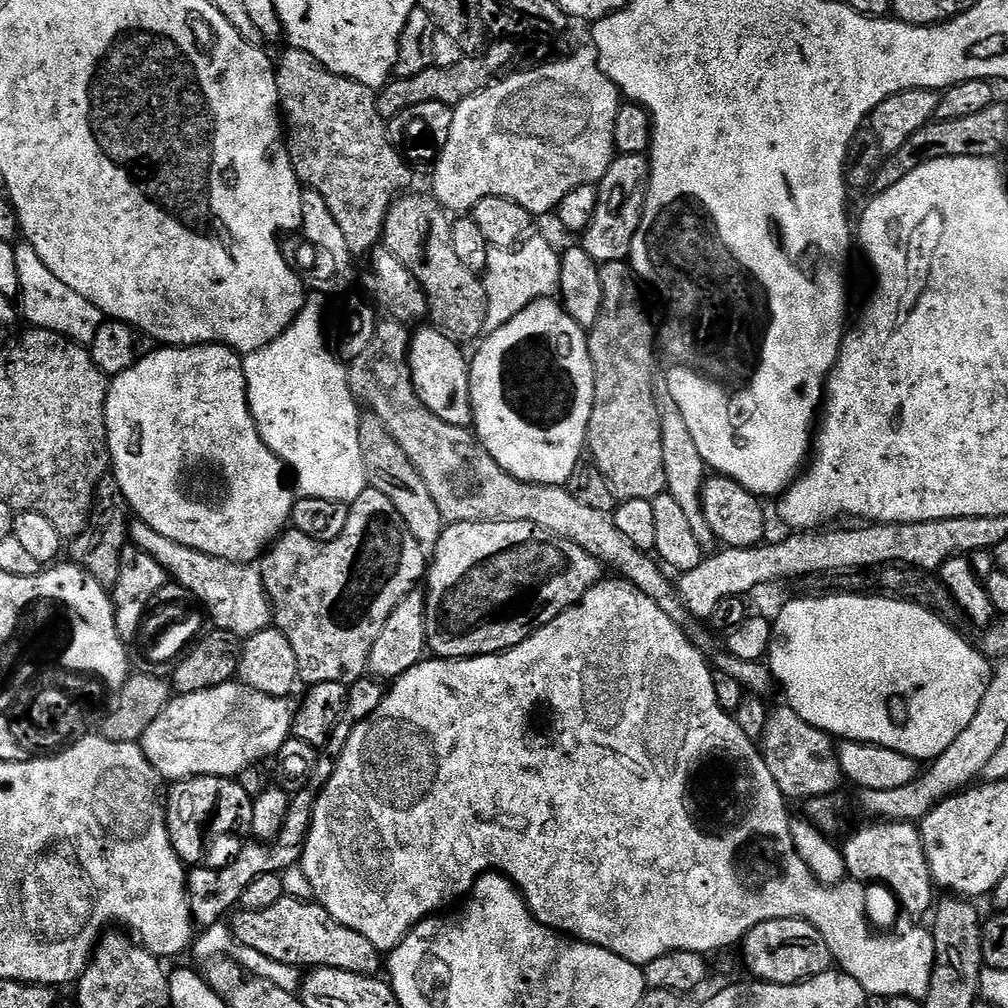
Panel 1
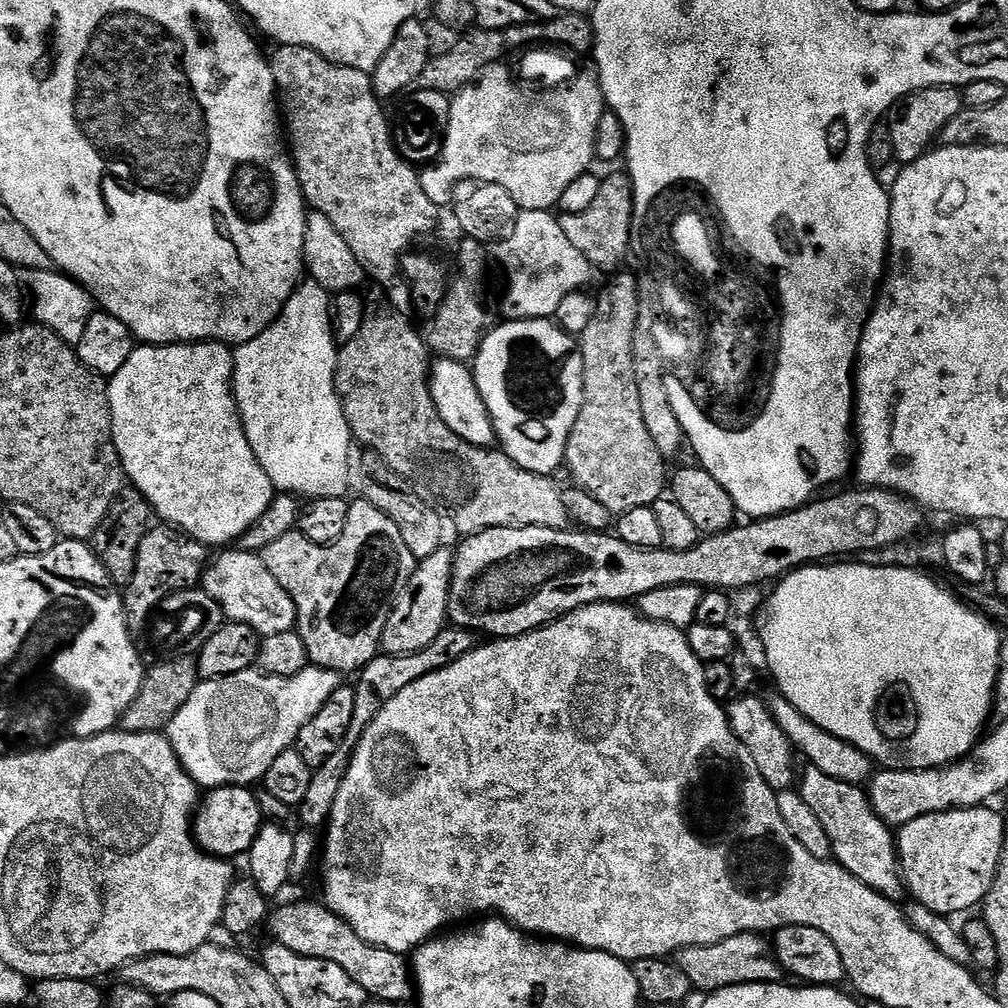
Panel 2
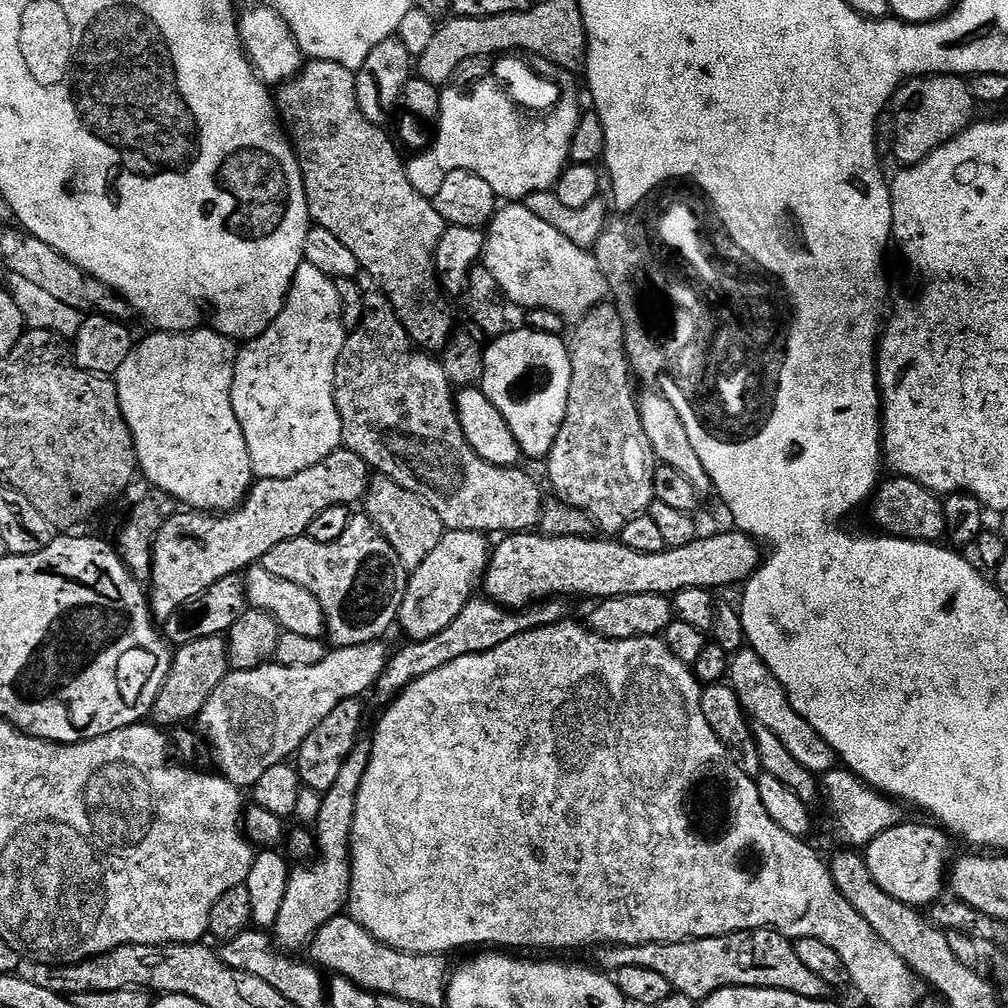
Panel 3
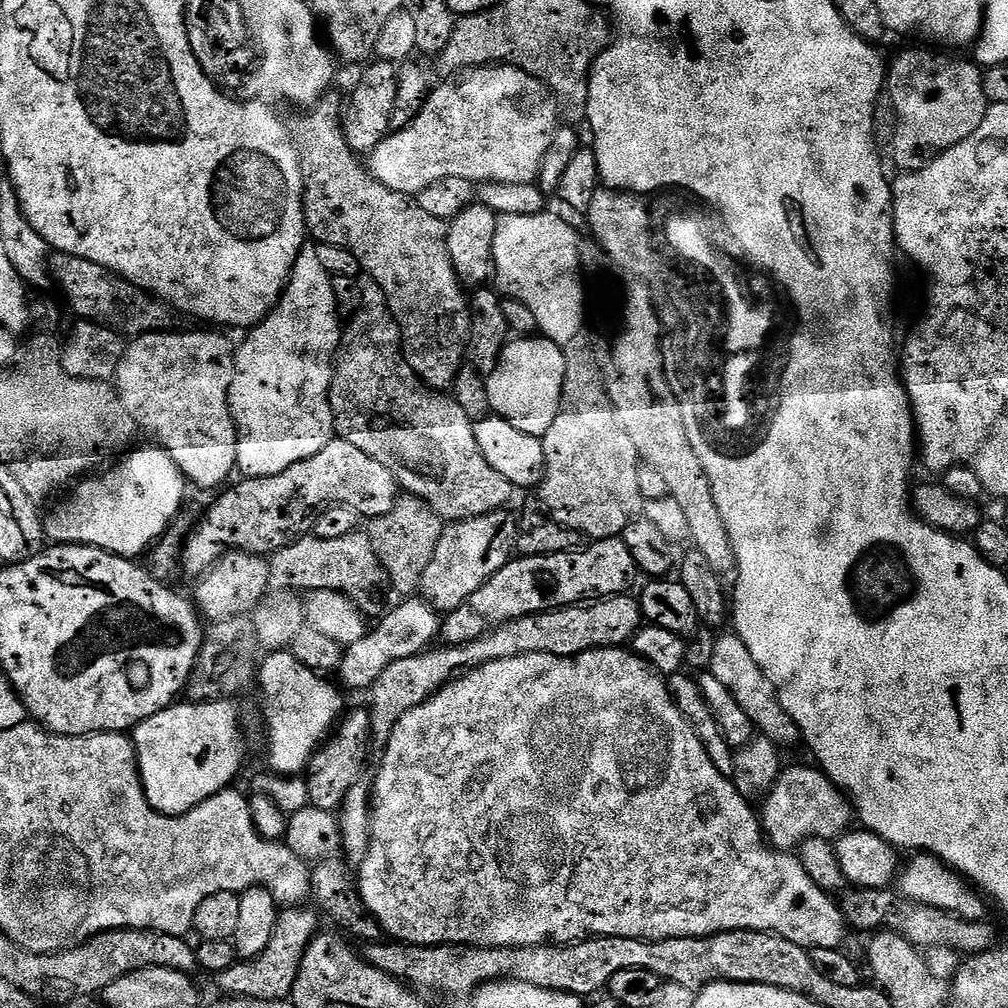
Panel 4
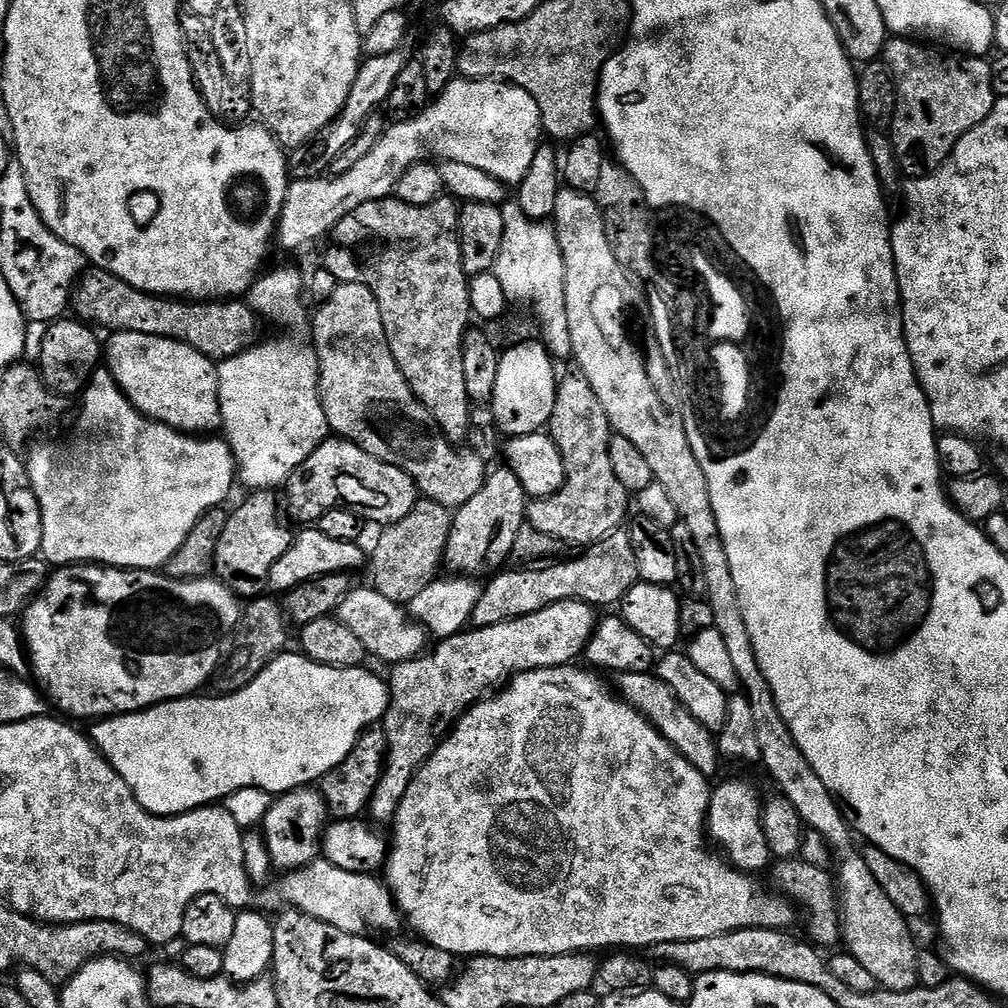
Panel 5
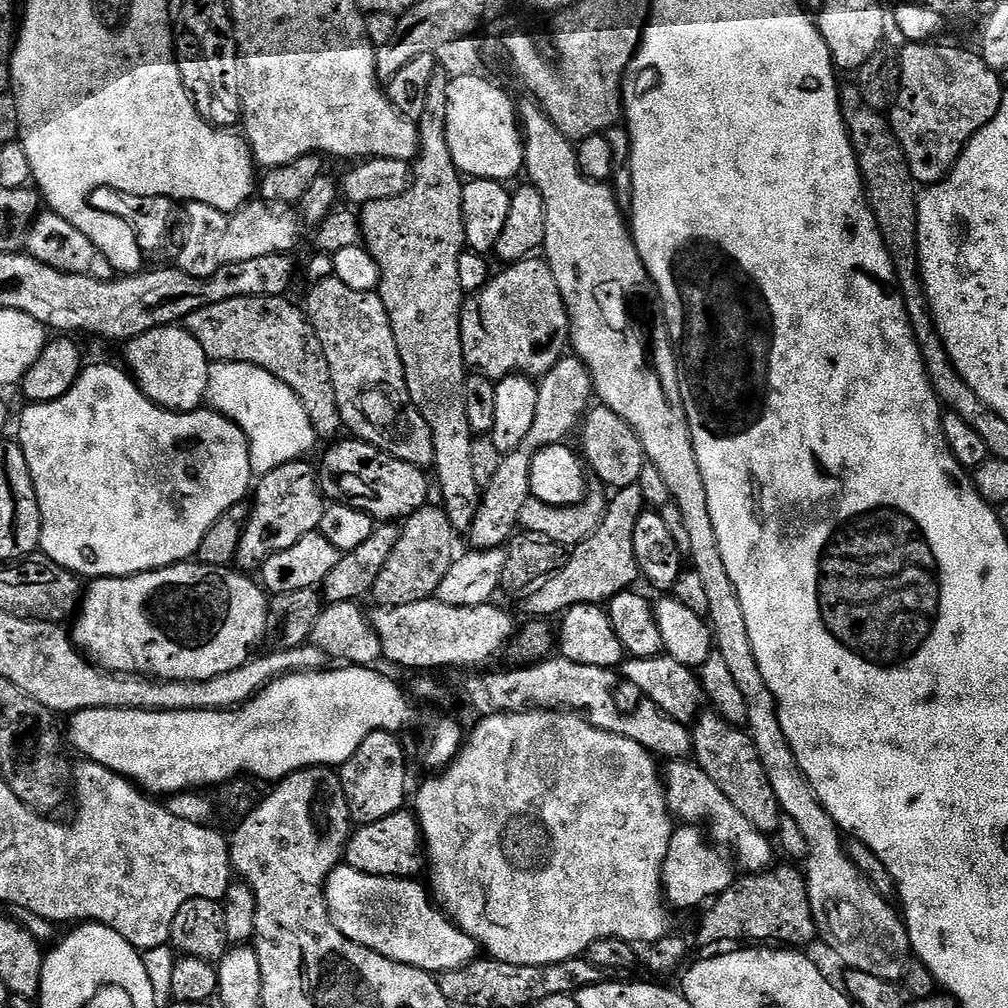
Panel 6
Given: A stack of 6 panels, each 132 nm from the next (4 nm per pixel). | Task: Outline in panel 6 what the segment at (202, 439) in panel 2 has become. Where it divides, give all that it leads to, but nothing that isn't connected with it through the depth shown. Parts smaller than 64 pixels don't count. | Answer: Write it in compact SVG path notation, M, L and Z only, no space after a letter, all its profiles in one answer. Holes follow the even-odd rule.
M183 326L155 328L127 341L123 363L150 402L171 412L195 412L205 403L210 378L206 350Z

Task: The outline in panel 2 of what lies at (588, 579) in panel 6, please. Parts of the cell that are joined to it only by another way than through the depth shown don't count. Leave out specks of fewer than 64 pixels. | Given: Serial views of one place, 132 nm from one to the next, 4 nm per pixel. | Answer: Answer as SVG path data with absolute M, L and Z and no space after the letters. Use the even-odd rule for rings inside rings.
M445 626L426 646L426 650L418 650L414 654L398 654L389 656L387 654L377 654L365 668L360 669L354 681L354 718L350 722L350 730L346 730L346 738L342 738L342 746L324 762L320 768L315 769L310 778L310 787L306 793L306 798L298 806L298 820L303 827L313 830L320 830L325 827L334 810L334 798L338 798L338 789L342 787L342 778L346 778L346 770L350 770L352 752L358 746L366 726L374 722L374 718L382 710L386 710L386 702L390 698L395 698L410 686L410 682L418 682L418 678L426 678L426 674L434 674L470 654L478 647L477 633L466 630L465 628L454 628Z

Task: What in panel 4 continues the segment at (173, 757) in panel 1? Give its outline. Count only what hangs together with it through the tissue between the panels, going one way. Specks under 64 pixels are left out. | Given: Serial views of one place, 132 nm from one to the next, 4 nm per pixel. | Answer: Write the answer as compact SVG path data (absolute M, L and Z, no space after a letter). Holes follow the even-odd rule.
M408 598L400 602L397 608L389 607L384 615L379 617L377 624L380 625L377 628L375 625L362 638L362 642L354 642L345 647L344 657L338 669L338 677L340 676L341 680L339 683L345 689L371 689L372 684L391 662L420 655L421 652L433 647L434 641L439 637L441 623L441 613L422 598Z

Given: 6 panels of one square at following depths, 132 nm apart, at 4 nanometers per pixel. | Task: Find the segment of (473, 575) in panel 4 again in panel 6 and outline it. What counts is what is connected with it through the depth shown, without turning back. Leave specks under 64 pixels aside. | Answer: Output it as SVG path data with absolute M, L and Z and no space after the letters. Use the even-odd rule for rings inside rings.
M565 354L545 376L539 377L536 384L538 390L538 410L534 414L534 422L530 426L526 438L513 452L502 455L502 466L498 466L494 474L494 482L483 489L478 512L474 514L474 522L470 529L471 547L476 550L486 548L504 548L517 531L522 506L530 499L530 462L540 448L548 444L562 444L581 427L582 421L594 400L592 375L588 367L575 354Z

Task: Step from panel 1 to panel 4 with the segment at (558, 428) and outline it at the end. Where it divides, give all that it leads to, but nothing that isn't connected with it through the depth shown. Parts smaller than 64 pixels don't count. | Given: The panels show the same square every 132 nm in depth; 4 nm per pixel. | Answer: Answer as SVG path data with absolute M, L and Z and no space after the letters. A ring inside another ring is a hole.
M545 338L513 339L505 346L498 366L486 379L493 413L510 422L510 426L522 430L522 434L542 438L560 413L560 400L564 397L564 348Z

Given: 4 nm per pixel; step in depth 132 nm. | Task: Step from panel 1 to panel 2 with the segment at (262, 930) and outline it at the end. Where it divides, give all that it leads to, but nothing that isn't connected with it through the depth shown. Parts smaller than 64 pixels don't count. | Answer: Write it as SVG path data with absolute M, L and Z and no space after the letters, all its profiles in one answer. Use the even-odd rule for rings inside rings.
M323 903L284 904L273 911L266 921L266 929L275 943L294 950L306 958L322 958L326 962L335 962L342 966L362 990L368 992L373 1001L385 1000L388 1004L400 1004L403 1000L413 999L414 977L410 964L401 953L391 952L374 946L362 938L340 916L336 916Z

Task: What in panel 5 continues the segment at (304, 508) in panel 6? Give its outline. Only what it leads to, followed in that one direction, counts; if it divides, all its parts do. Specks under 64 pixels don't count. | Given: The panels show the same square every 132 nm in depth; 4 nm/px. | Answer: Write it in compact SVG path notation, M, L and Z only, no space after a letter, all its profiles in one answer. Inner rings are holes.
M252 490L247 495L236 509L228 512L228 521L214 554L214 576L237 597L255 598L265 595L270 569L286 550L290 550L294 528L286 519L281 497L275 491Z

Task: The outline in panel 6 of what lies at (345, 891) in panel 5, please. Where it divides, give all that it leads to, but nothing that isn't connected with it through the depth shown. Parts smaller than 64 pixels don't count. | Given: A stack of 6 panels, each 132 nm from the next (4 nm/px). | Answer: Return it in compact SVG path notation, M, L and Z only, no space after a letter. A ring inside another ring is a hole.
M341 866L329 874L324 884L324 905L328 908L328 916L332 919L333 926L343 936L350 938L350 942L358 942L358 946L366 946L399 964L439 974L458 970L477 959L476 940L453 924L448 915L433 903L423 883L422 885L416 883L420 882L399 876L371 876L353 868Z

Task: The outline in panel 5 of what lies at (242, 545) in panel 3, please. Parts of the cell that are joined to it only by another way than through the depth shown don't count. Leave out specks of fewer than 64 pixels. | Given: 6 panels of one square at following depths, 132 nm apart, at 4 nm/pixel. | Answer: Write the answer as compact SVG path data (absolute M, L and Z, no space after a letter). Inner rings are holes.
M329 438L320 443L318 450L314 450L298 470L294 470L282 496L286 501L287 515L300 526L315 525L326 510L339 507L349 508L365 522L373 520L379 526L387 526L406 518L418 499L416 483L410 474L398 466L390 466L390 462L374 458L374 454L366 454L366 450L354 442L339 438Z

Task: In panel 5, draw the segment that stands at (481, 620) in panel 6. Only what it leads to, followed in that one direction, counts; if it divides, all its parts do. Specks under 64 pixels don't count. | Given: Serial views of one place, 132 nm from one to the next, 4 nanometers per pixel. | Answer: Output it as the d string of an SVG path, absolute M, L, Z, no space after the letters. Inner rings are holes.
M374 586L367 587L353 587L352 592L342 598L338 613L342 626L347 626L362 641L364 651L369 657L377 656L378 659L385 660L388 666L395 666L421 655L426 648L425 629L401 605L390 602L390 598L382 598L382 594L378 594Z

